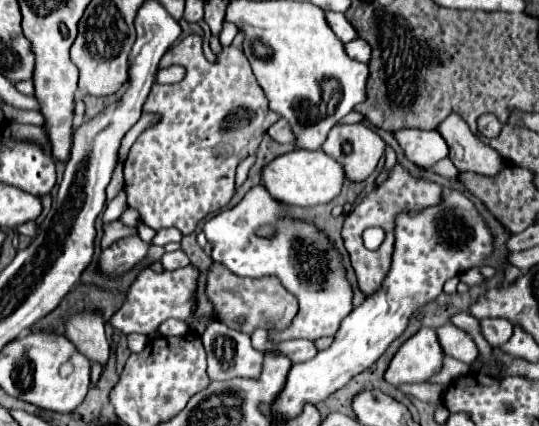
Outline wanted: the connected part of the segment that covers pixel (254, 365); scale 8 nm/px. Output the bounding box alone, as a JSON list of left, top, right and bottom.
[202,322,264,380]

